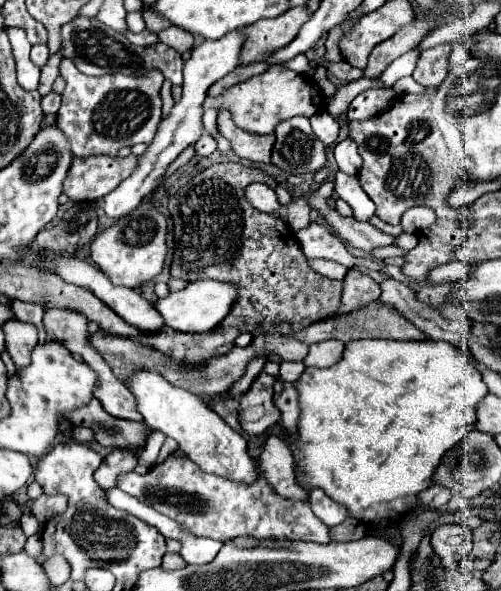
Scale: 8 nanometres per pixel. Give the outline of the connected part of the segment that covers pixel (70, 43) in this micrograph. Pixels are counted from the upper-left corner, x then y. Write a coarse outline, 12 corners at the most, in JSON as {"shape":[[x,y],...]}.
{"shape":[[95,18],[63,26],[65,58],[87,76],[159,68],[183,84],[183,58],[157,42],[141,50]]}

